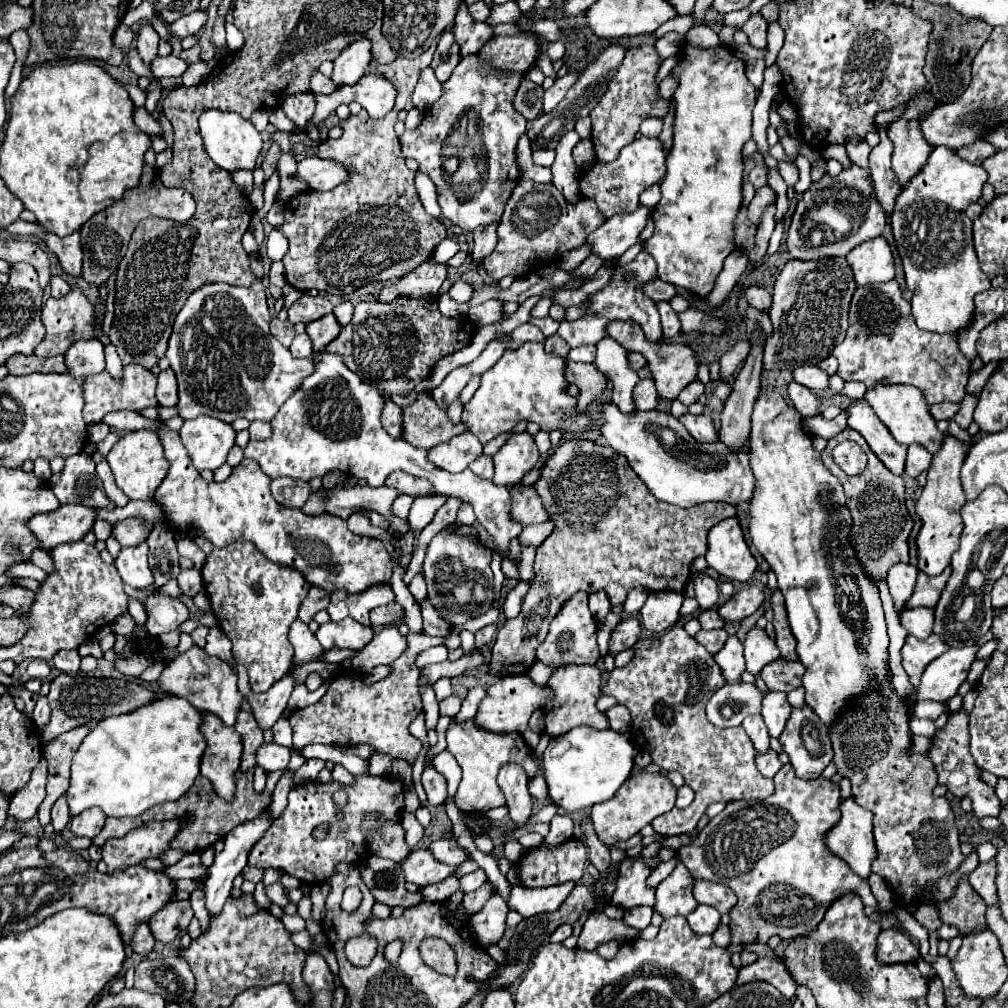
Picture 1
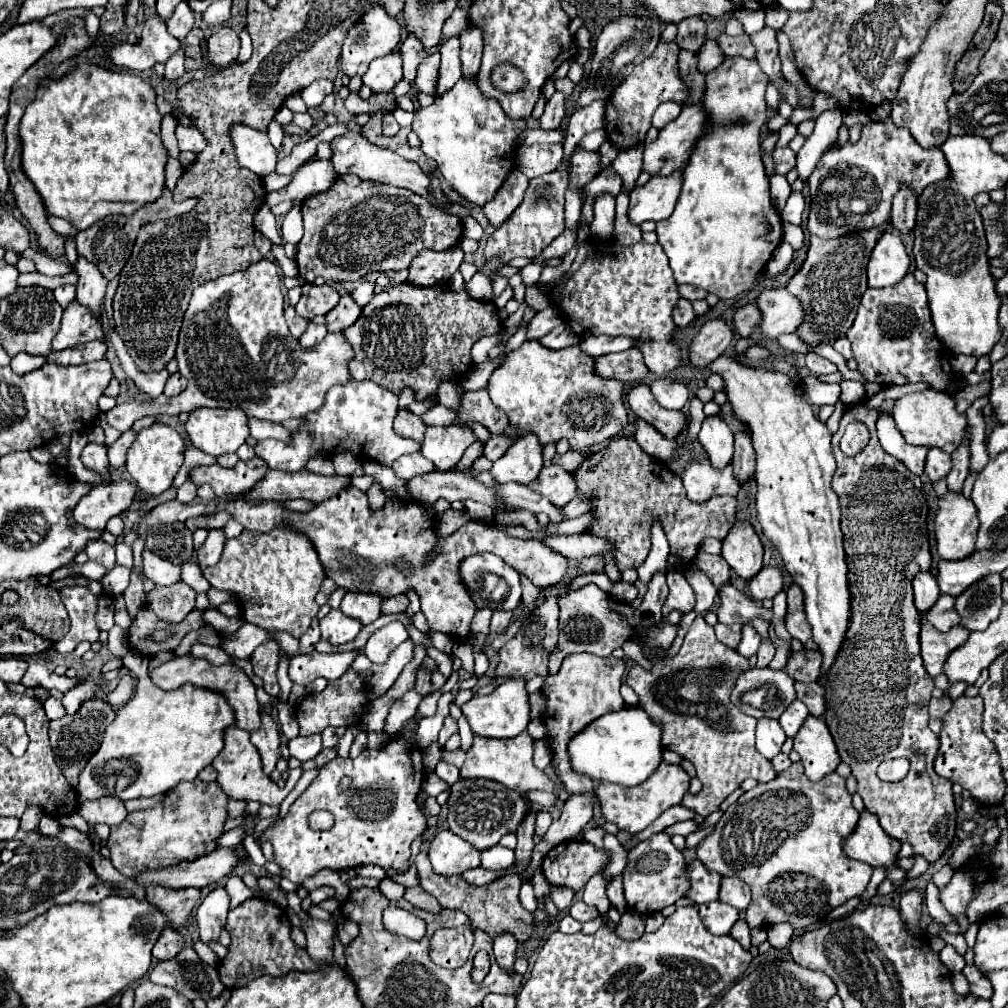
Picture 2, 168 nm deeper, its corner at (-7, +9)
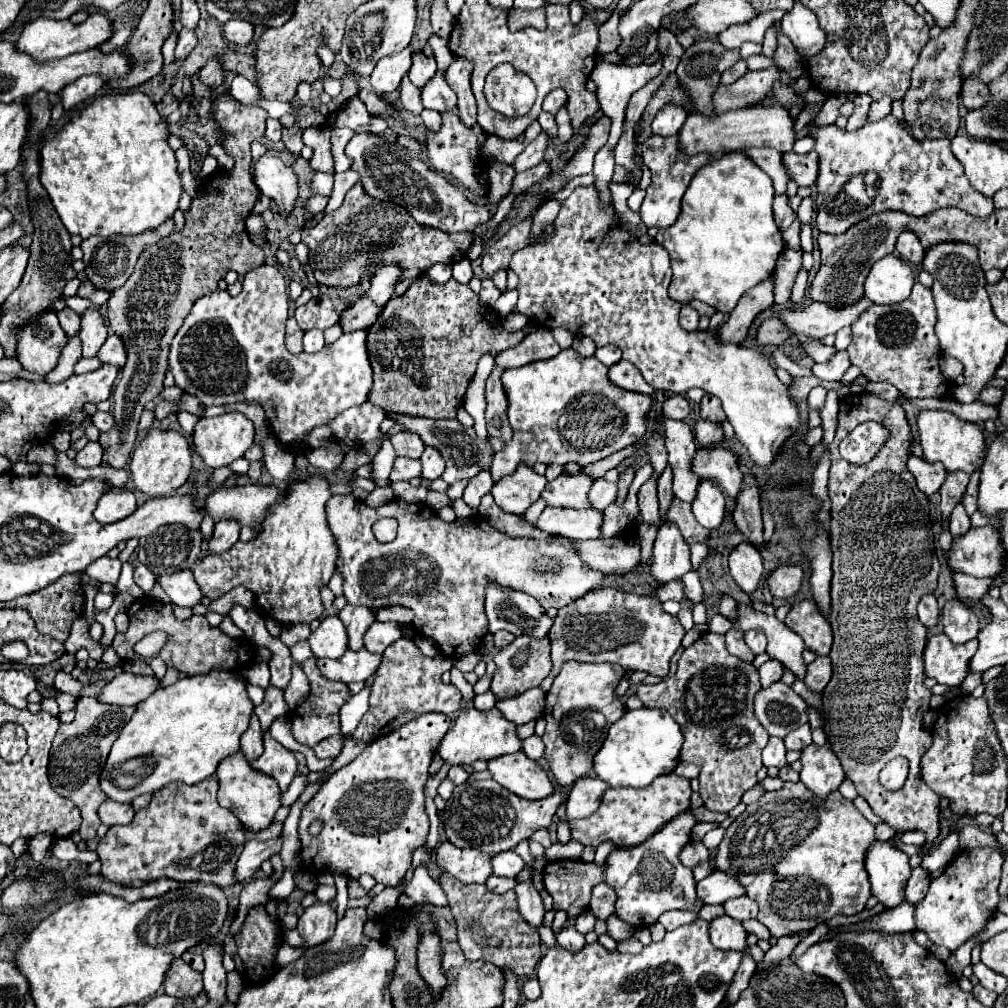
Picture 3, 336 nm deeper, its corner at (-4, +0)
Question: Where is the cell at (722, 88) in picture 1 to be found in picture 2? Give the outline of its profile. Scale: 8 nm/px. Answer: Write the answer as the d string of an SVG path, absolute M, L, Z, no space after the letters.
M727 57L715 71L705 75L703 105L709 113L709 129L697 141L695 151L683 171L683 189L677 207L669 219L657 223L657 237L663 245L677 285L691 283L717 295L719 299L737 299L757 285L757 275L781 243L781 215L771 205L769 179L761 161L759 131L765 125L765 89L769 79L759 69L757 59Z

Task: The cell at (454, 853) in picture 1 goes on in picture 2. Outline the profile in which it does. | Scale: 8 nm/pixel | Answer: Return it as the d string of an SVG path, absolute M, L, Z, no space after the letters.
M459 779L449 793L449 815L447 823L455 835L465 837L473 847L485 851L499 843L499 839L507 833L515 833L525 813L531 811L531 803L523 797L523 793L509 791L501 787L501 783L493 783L491 779Z

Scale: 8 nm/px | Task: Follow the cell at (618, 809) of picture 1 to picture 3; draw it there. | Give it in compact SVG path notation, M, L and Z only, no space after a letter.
M674 772L658 776L650 786L642 790L608 788L602 796L600 808L592 816L588 816L586 820L574 820L574 824L570 824L572 838L584 846L598 846L604 840L612 840L620 848L638 846L648 836L658 832L668 820L688 810L690 794L690 782L686 778L676 776Z

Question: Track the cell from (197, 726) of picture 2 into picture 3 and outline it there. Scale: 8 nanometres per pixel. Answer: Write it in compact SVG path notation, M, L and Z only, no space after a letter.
M212 670L208 674L184 676L172 686L160 688L154 696L136 706L130 722L122 728L114 742L104 770L100 774L102 792L114 802L132 802L136 796L154 794L170 782L196 784L214 774L220 760L240 750L240 736L248 728L254 706L246 694L244 680L234 678L228 670Z

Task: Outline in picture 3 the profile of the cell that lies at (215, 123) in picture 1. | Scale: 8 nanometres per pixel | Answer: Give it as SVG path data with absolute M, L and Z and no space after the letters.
M260 156L254 162L254 178L262 194L272 198L282 216L286 216L296 202L298 196L298 186L296 186L296 176L292 168L286 168L286 164L276 158L276 156Z

